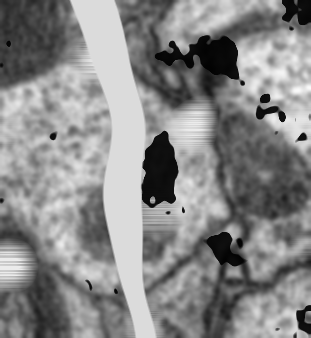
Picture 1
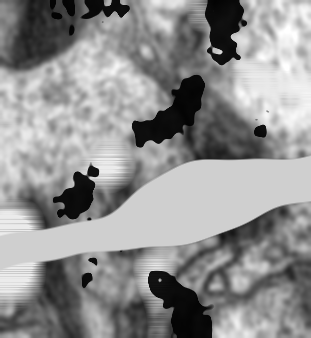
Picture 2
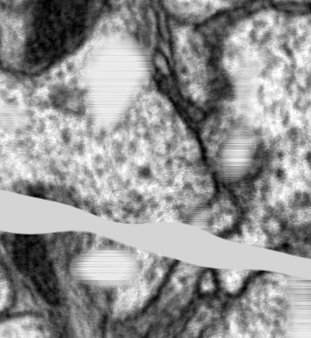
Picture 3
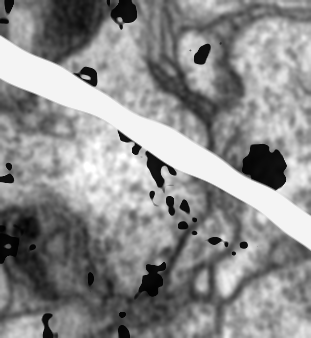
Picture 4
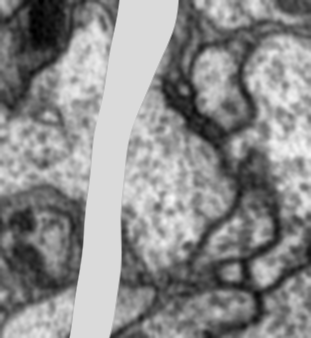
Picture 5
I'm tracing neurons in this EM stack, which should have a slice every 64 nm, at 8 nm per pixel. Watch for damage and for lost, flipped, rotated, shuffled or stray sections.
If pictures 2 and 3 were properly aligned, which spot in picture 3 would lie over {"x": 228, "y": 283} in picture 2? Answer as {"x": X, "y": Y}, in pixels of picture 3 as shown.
{"x": 221, "y": 281}

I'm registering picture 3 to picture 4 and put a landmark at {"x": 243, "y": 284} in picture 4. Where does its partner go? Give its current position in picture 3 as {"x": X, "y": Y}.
{"x": 248, "y": 281}

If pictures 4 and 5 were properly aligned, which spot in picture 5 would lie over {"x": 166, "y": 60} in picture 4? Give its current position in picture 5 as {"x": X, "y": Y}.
{"x": 181, "y": 77}

